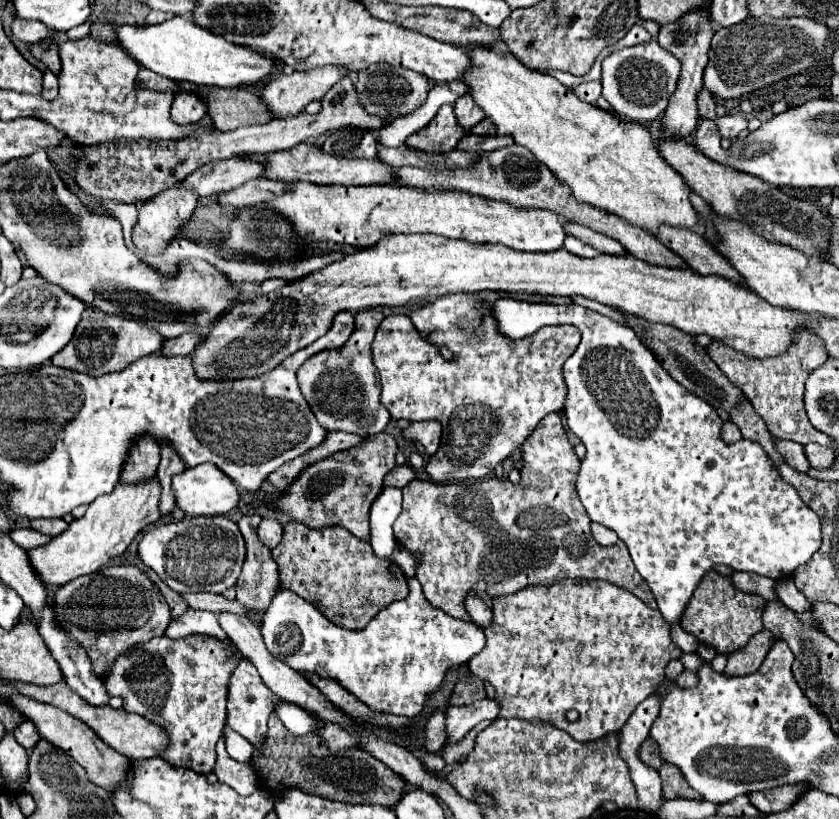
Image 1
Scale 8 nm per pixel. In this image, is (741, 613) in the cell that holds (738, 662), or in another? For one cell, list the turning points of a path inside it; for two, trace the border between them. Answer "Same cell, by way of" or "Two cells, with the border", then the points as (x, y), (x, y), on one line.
Two cells, with the border (729, 655), (744, 648), (753, 636), (756, 636), (764, 629)

